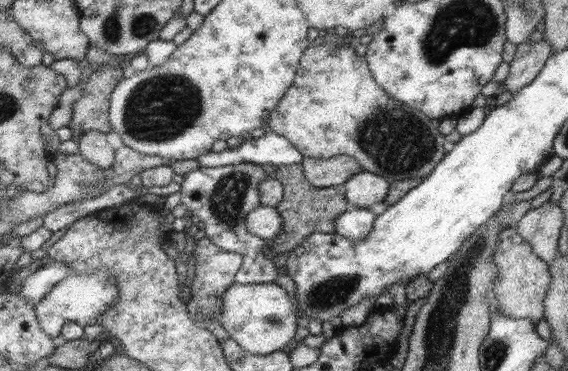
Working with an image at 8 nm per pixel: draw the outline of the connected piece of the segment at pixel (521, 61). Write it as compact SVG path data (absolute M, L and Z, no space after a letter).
M543 40L526 41L518 46L516 55L510 63L510 74L502 83L504 88L514 93L528 87L543 70L552 50L549 42Z

